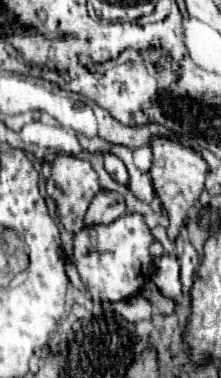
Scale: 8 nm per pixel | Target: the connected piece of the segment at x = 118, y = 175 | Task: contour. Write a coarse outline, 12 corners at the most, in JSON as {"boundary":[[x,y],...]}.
{"boundary":[[105,155],[105,169],[117,183],[129,181],[125,163]]}

